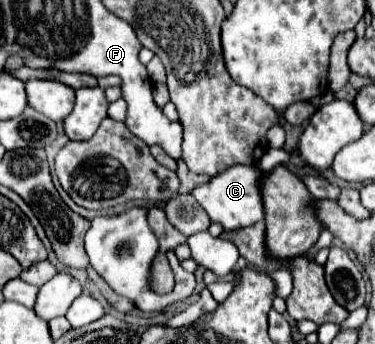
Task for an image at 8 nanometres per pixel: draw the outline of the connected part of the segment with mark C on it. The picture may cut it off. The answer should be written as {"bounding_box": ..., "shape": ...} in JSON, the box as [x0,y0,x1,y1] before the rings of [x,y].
{"bounding_box":[191,165,263,231],"shape":[[[235,165],[227,171],[209,179],[209,183],[199,185],[191,191],[197,203],[207,211],[213,223],[219,223],[223,231],[237,231],[245,225],[263,221],[263,207],[259,199],[259,177],[263,171],[257,165]]]}

